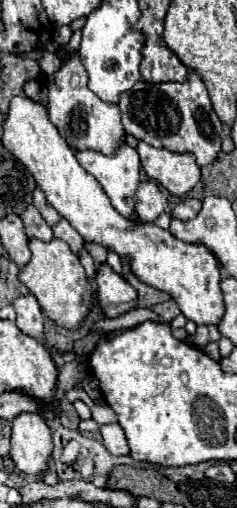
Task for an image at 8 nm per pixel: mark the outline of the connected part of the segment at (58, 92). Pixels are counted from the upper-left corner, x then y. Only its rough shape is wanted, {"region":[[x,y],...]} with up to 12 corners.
{"region":[[78,53],[48,79],[48,117],[72,151],[112,155],[118,105],[88,89]]}

